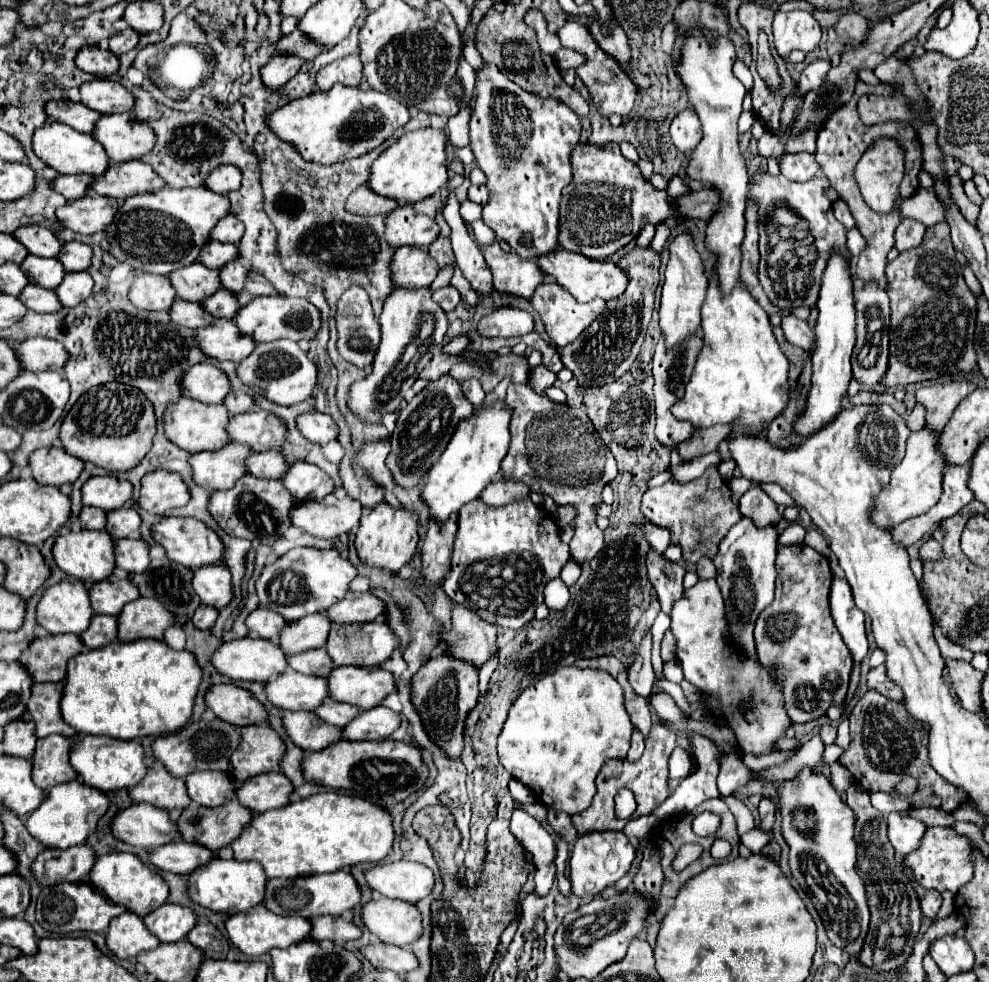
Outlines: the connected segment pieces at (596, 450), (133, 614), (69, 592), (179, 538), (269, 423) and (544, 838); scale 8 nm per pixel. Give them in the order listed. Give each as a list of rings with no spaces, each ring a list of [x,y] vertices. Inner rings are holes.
[[[510,383],[508,393],[504,403],[512,409],[512,419],[510,419],[510,451],[502,461],[502,479],[506,481],[520,481],[530,487],[530,491],[550,495],[558,505],[572,505],[576,509],[576,517],[570,521],[570,527],[574,529],[572,537],[572,547],[570,553],[574,559],[580,563],[590,561],[600,547],[604,545],[604,535],[602,529],[596,525],[596,505],[602,503],[602,489],[606,483],[610,483],[618,475],[616,459],[608,451],[606,443],[598,437],[598,431],[594,429],[592,421],[582,409],[570,407],[566,403],[556,403],[548,399],[546,395],[536,395],[528,383]]]
[[[140,597],[124,607],[118,615],[118,641],[130,643],[138,639],[162,639],[164,631],[174,623],[156,599]]]
[[[62,579],[48,587],[36,605],[36,623],[52,635],[80,635],[88,629],[92,615],[88,589],[78,579]]]
[[[162,517],[158,523],[152,525],[152,539],[164,547],[164,551],[168,553],[168,559],[188,569],[198,569],[202,565],[222,561],[224,545],[218,539],[218,535],[212,529],[208,529],[204,523],[192,517]]]
[[[248,411],[234,415],[226,427],[230,441],[248,445],[252,451],[282,449],[286,441],[286,425],[272,413]]]
[[[514,809],[510,819],[510,829],[516,835],[518,843],[528,849],[536,863],[536,875],[534,875],[534,893],[544,897],[548,895],[552,881],[556,877],[556,847],[552,835],[540,827],[540,823],[524,813],[522,809]]]

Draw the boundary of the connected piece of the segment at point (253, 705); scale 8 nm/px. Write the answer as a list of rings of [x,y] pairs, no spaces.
[[[214,685],[204,695],[206,707],[222,721],[236,727],[266,723],[264,707],[244,689],[234,685]]]

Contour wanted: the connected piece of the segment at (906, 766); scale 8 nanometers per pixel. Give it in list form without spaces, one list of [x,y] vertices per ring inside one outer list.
[[[868,691],[848,715],[852,743],[846,753],[842,753],[840,763],[852,773],[854,781],[868,793],[884,791],[894,793],[894,785],[904,777],[912,775],[920,783],[920,793],[916,799],[920,805],[936,807],[942,811],[954,811],[966,803],[964,791],[946,783],[928,763],[928,729],[918,727],[906,713],[902,701],[892,701],[878,691]]]

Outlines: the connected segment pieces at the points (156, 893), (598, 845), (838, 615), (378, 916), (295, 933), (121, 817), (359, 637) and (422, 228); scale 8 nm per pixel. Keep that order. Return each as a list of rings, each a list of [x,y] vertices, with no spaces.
[[[108,853],[100,855],[88,875],[88,881],[110,901],[126,907],[138,917],[146,917],[156,907],[160,907],[168,897],[168,885],[164,879],[140,863],[140,859],[132,853]]]
[[[596,831],[596,833],[582,835],[576,841],[570,857],[572,893],[582,897],[584,901],[596,897],[602,889],[614,885],[620,877],[628,873],[634,857],[636,857],[636,851],[622,831]]]
[[[834,579],[830,589],[830,609],[832,619],[848,645],[854,663],[860,663],[868,653],[868,639],[864,631],[864,613],[856,607],[850,585],[846,579]]]
[[[372,899],[362,905],[362,921],[382,943],[394,943],[396,947],[408,947],[422,931],[420,913],[412,903],[400,899]]]
[[[262,903],[252,907],[252,911],[242,911],[236,915],[230,915],[226,921],[226,933],[228,939],[246,955],[262,955],[268,953],[272,947],[288,947],[292,943],[298,943],[302,939],[308,939],[310,923],[306,919],[284,919],[280,915],[272,915]]]
[[[148,803],[130,805],[118,811],[112,819],[110,831],[116,839],[144,849],[160,847],[178,837],[176,825],[168,817],[168,811]]]
[[[344,623],[332,625],[330,635],[326,639],[326,651],[336,667],[340,665],[358,665],[358,667],[372,667],[380,665],[390,657],[390,653],[398,647],[398,639],[386,623]]]
[[[410,205],[396,207],[384,217],[384,239],[394,249],[402,245],[428,247],[438,233],[440,227],[436,221],[428,215],[416,213]]]

